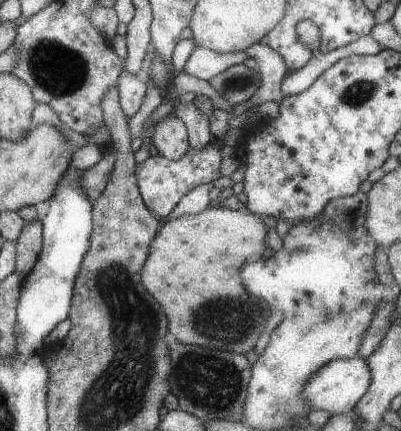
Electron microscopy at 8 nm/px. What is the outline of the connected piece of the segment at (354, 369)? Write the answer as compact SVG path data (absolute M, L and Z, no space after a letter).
M352 357L327 362L304 384L304 400L310 410L324 410L330 415L347 413L355 408L359 398L371 385L371 369L363 358Z

